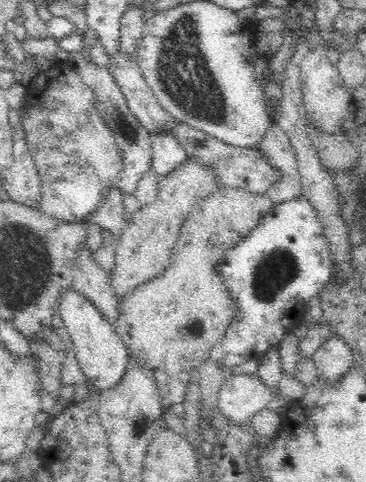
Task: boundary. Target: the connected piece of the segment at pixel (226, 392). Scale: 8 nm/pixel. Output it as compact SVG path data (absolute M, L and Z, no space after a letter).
M255 371L250 374L227 374L220 389L219 410L230 424L250 425L253 416L275 399L267 386Z

